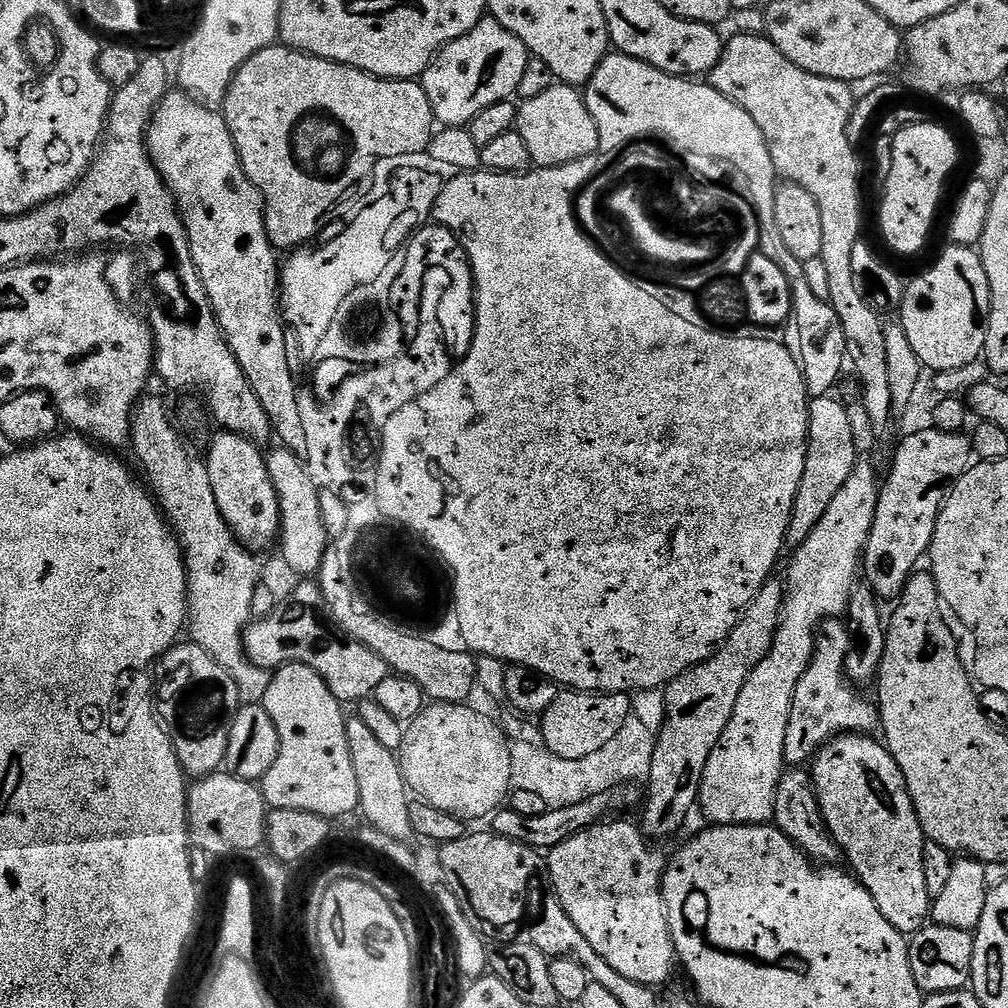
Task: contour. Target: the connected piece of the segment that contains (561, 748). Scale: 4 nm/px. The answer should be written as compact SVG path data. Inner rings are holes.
M575 690L557 691L554 702L539 717L544 748L564 759L583 759L606 745L633 715L633 697L627 692L593 694Z

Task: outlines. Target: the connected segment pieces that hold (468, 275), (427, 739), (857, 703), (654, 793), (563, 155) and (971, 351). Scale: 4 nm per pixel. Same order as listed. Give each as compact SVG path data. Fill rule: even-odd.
M426 230L422 234L416 234L416 242L412 244L412 250L408 254L400 254L404 262L396 262L400 270L404 272L402 278L394 278L396 284L408 284L408 298L418 298L418 276L424 272L426 262L428 264L442 264L444 268L452 270L452 278L456 282L456 288L452 288L452 302L448 304L448 318L442 318L442 324L446 328L448 344L458 354L448 356L473 356L475 347L475 335L478 334L478 317L480 313L481 295L478 290L478 280L474 278L474 263L470 262L469 249L460 240L459 233L453 232L450 236L444 230ZM476 292L476 294L474 294Z
M437 708L432 713L419 712L404 728L398 759L402 778L413 797L465 822L491 817L513 791L511 753L505 751L500 732L488 720L464 709Z
M833 618L820 625L812 661L798 682L798 690L794 690L786 730L785 765L807 765L828 741L845 734L872 734L880 728L879 707L873 701L871 704L845 675L844 663L851 646L849 625L843 619Z
M773 578L764 585L751 606L744 611L744 617L740 619L728 641L710 659L686 670L678 678L671 680L663 689L665 720L656 736L653 765L646 781L648 801L644 804L644 824L642 823L645 837L651 838L653 841L664 840L667 836L674 835L687 822L692 808L694 812L697 807L706 762L710 758L714 746L719 744L722 730L726 730L726 726L734 714L734 705L738 703L738 694L742 694L742 686L746 686L746 678L770 654L776 632L780 629L780 613L784 611L786 588L781 581L779 584L778 580Z
M559 82L552 85L550 90L538 94L538 98L530 98L519 105L516 114L515 132L522 134L526 147L530 149L530 158L538 168L561 168L570 162L578 162L578 158L596 156L600 152L598 126L594 126L594 118L590 118L590 110L586 106L581 89L571 84Z
M948 246L933 268L926 269L913 284L905 287L904 302L898 309L898 322L904 327L906 338L910 338L910 346L914 346L914 354L918 354L921 364L937 373L961 368L983 357L989 314L990 282L979 251L972 246Z

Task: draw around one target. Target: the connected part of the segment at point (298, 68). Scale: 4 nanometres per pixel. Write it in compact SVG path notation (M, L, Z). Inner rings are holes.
M273 46L264 48L258 54L254 54L249 60L242 65L232 77L232 85L226 94L222 105L222 115L228 124L230 134L234 138L234 146L240 155L240 161L244 167L244 173L250 178L250 182L254 182L254 186L260 192L260 197L264 200L264 229L270 238L272 247L277 250L296 250L301 246L307 245L316 235L323 233L324 222L328 221L333 209L336 209L336 196L340 194L336 186L330 186L328 182L322 182L322 176L318 172L326 170L322 164L322 156L318 156L316 146L318 140L316 136L326 136L328 132L328 118L338 118L340 122L336 122L338 126L342 126L342 132L348 132L350 136L433 136L434 135L434 117L432 115L432 107L430 106L430 98L426 98L426 90L423 83L416 80L384 80L381 76L372 76L369 72L363 72L361 68L351 68L345 64L339 64L333 60L323 60L317 56L308 56L304 52L296 52L287 46ZM304 166L318 166L318 170L314 172L312 168L312 176L310 176L310 168L308 168L308 176L306 176L306 168Z

